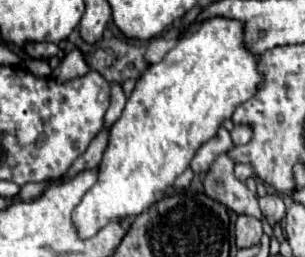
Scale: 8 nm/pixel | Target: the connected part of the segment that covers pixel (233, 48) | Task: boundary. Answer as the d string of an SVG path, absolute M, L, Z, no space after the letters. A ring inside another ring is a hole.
M224 17L206 19L192 35L182 37L178 45L170 49L160 63L150 65L140 75L138 85L128 97L120 119L112 123L108 131L108 145L98 165L98 181L86 191L78 207L72 211L72 223L80 239L94 237L110 221L132 221L152 203L156 203L158 193L162 195L176 181L176 177L184 173L200 145L212 139L222 121L232 117L232 111L256 93L260 85L260 73L256 71L256 55L246 51L242 41L244 27L240 21Z

